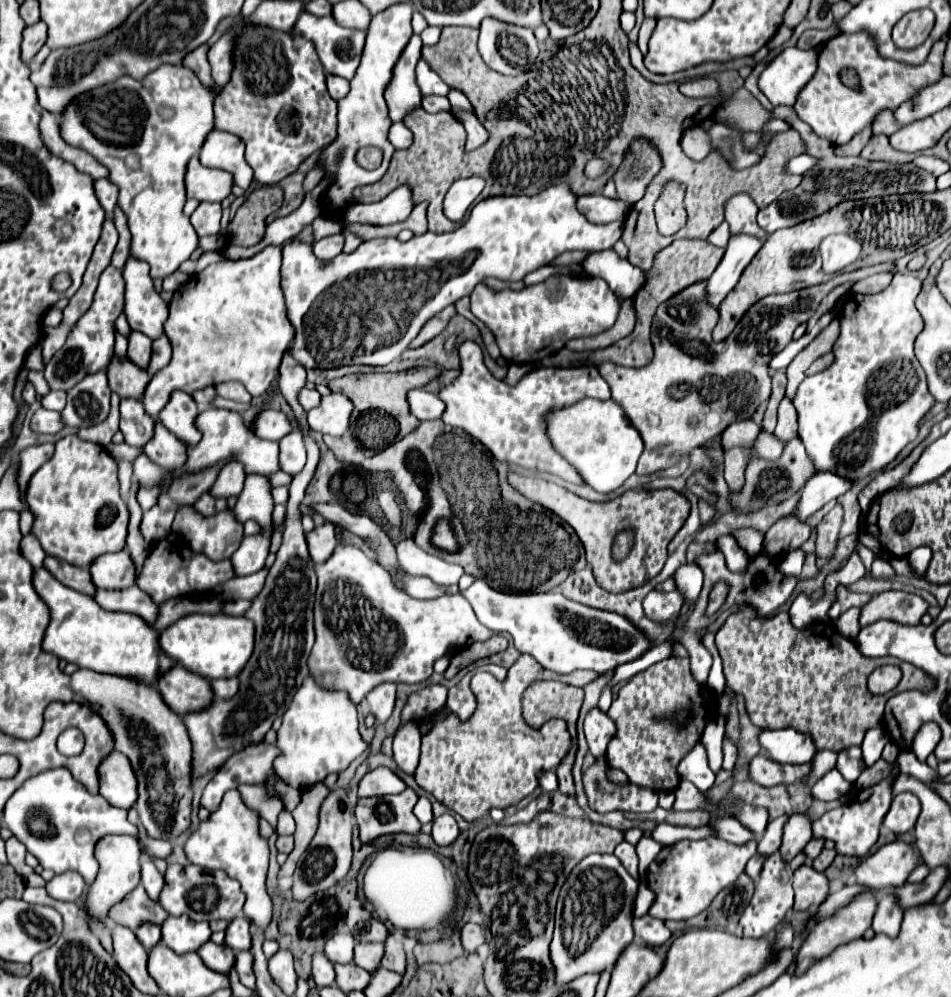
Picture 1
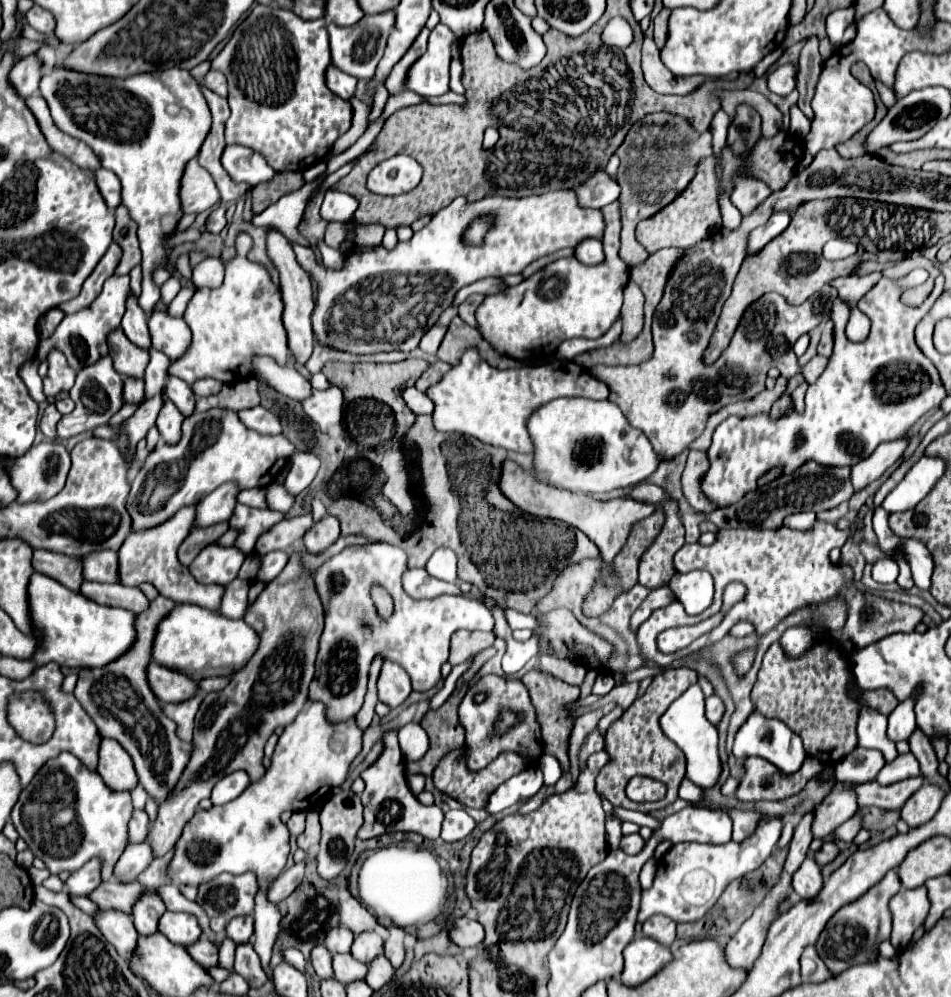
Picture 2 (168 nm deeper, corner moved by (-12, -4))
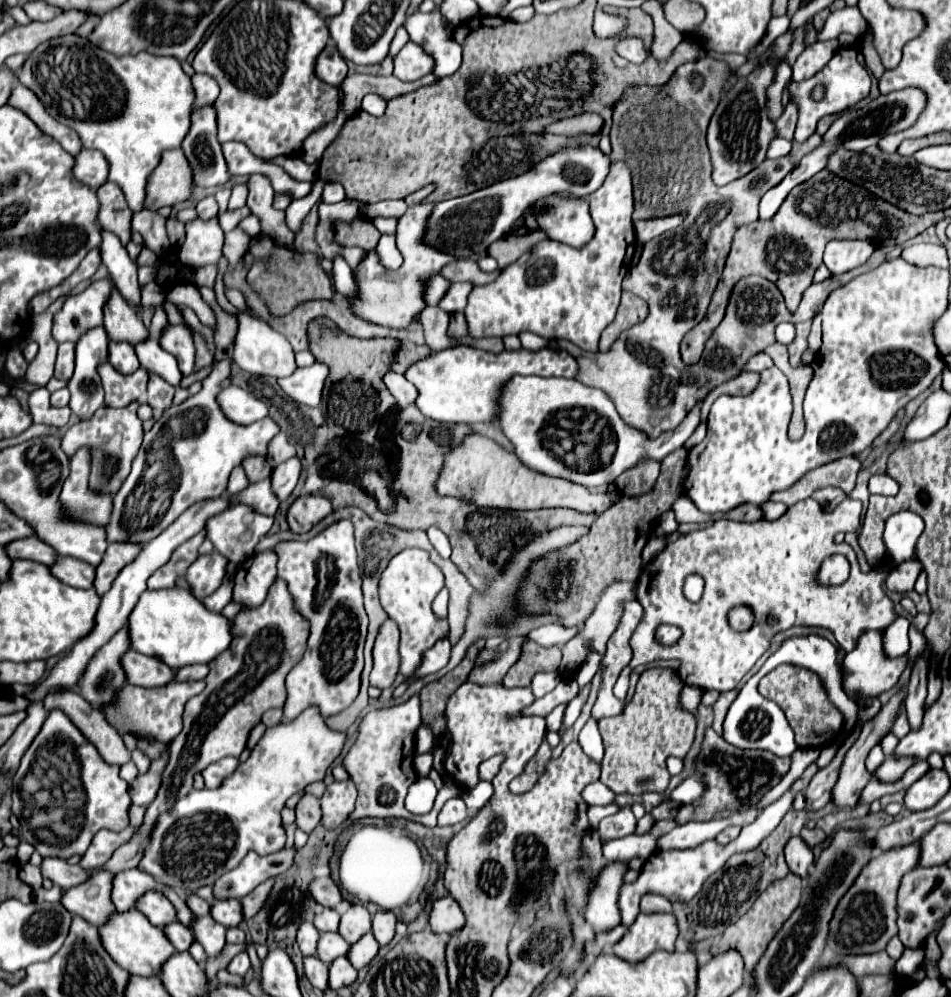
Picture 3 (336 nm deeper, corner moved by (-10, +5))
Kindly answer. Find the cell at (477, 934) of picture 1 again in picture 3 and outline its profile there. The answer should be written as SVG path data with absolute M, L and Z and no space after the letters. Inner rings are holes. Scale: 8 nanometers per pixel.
M446 895L432 903L428 925L434 933L456 933L464 927L464 913L460 905L450 895Z

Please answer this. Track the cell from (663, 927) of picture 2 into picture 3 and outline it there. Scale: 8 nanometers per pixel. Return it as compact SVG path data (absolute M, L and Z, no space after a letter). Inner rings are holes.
M646 893L640 903L640 913L670 913L672 903L656 893Z

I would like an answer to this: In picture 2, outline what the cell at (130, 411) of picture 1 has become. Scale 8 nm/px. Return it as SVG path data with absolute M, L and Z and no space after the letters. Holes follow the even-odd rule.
M134 378L124 380L124 402L136 402L136 404L144 402L144 382L142 380L134 380Z

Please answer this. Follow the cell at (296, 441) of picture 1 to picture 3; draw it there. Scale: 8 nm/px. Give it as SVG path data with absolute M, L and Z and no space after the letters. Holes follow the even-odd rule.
M292 457L292 459L288 459L282 465L272 469L270 481L272 481L272 489L280 501L284 501L292 493L292 489L296 487L300 469L302 469L302 465L300 465L298 457Z

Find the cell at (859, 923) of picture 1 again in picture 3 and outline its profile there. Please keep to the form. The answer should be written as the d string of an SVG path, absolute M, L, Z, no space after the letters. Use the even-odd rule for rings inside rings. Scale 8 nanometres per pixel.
M920 839L914 845L906 845L904 849L890 849L872 857L836 907L834 919L830 921L828 947L840 955L876 953L886 949L886 943L898 933L896 893L900 879L904 873L914 869L918 861L920 861Z

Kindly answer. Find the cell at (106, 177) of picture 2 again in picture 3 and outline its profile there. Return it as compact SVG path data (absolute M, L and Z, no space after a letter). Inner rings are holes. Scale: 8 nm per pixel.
M82 149L82 153L74 157L74 177L92 189L98 189L108 179L106 157L94 149Z

